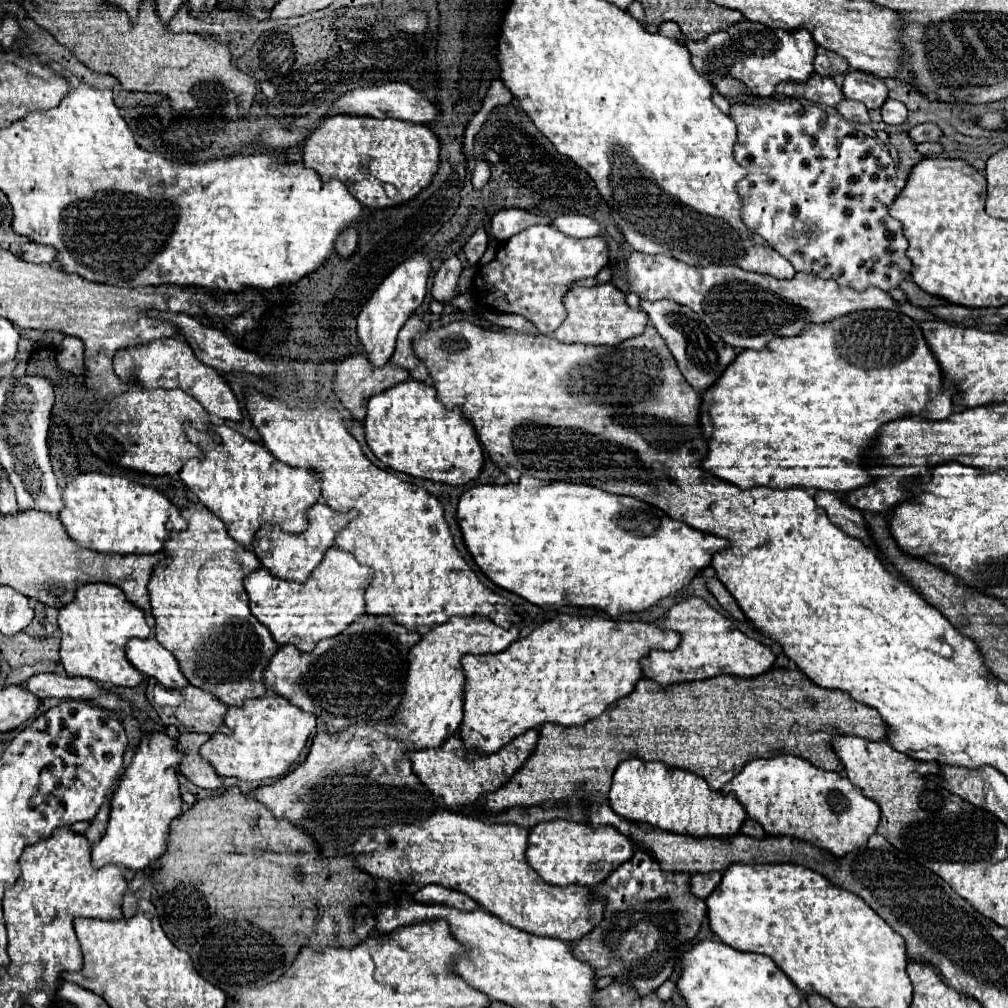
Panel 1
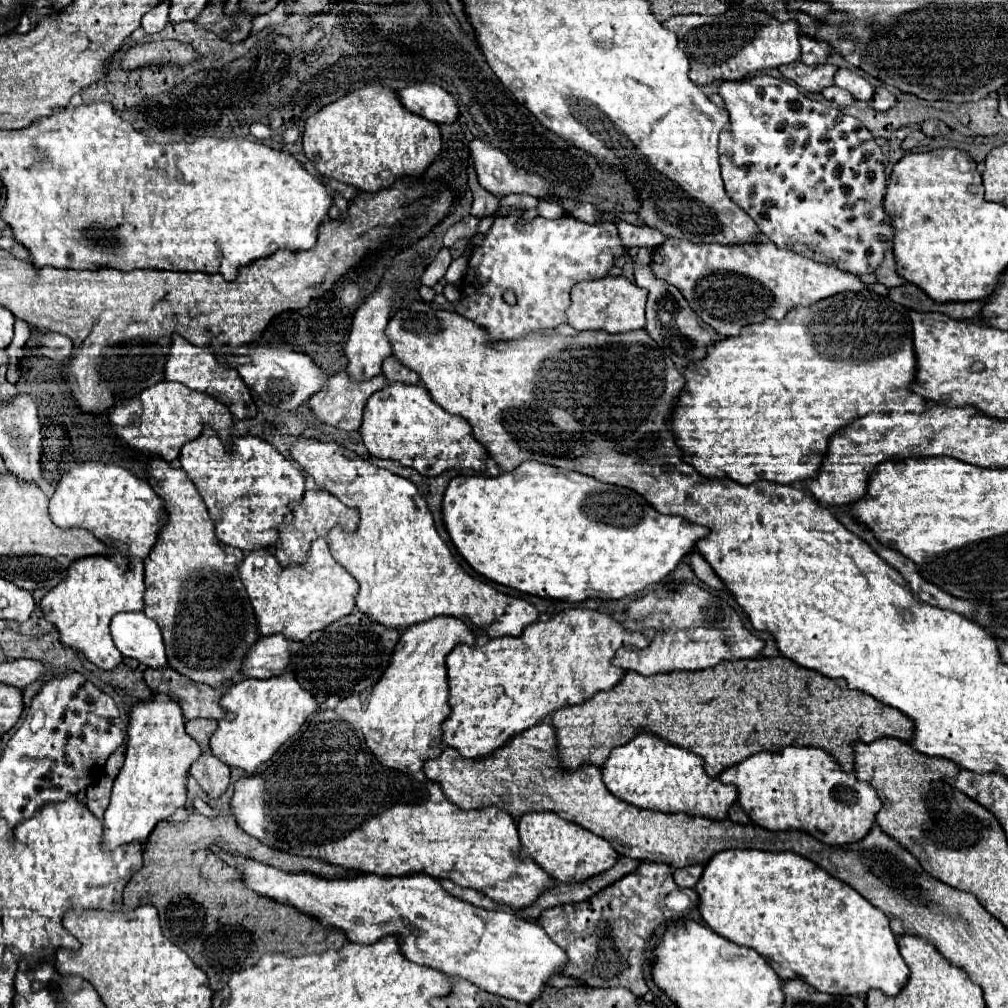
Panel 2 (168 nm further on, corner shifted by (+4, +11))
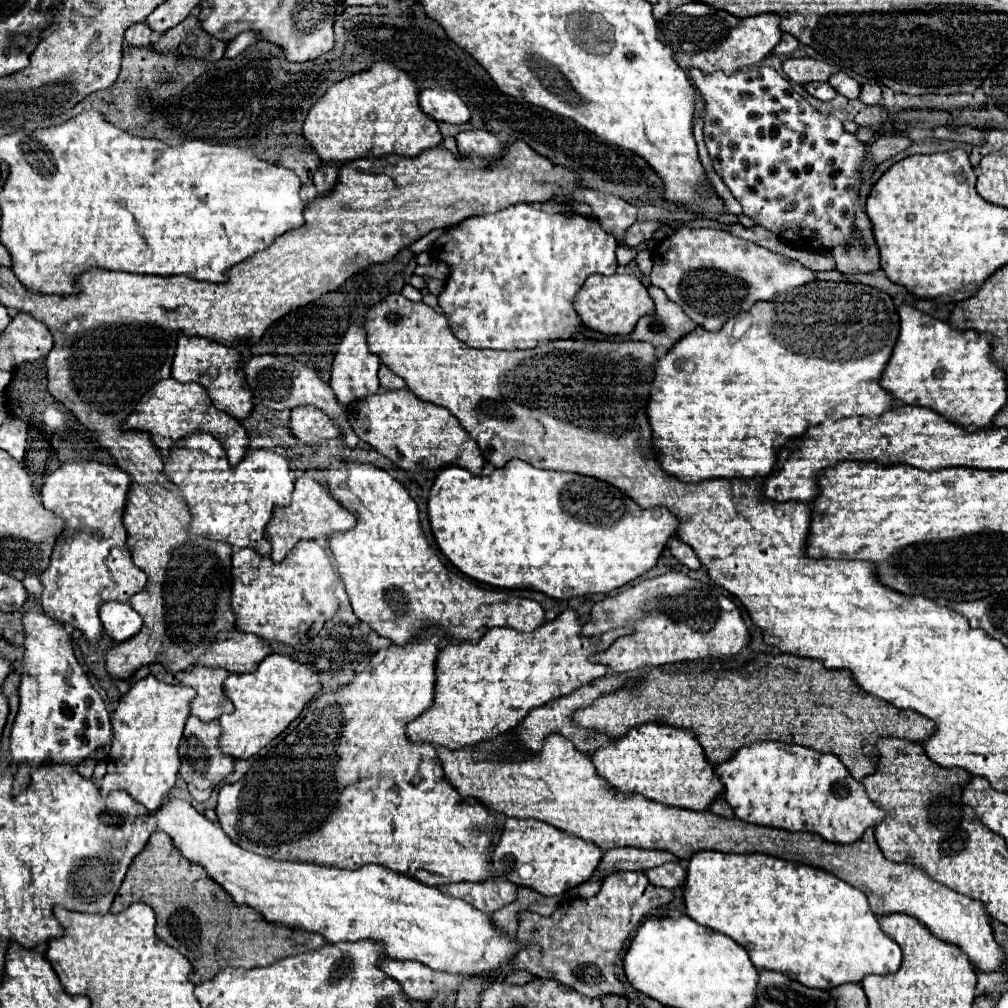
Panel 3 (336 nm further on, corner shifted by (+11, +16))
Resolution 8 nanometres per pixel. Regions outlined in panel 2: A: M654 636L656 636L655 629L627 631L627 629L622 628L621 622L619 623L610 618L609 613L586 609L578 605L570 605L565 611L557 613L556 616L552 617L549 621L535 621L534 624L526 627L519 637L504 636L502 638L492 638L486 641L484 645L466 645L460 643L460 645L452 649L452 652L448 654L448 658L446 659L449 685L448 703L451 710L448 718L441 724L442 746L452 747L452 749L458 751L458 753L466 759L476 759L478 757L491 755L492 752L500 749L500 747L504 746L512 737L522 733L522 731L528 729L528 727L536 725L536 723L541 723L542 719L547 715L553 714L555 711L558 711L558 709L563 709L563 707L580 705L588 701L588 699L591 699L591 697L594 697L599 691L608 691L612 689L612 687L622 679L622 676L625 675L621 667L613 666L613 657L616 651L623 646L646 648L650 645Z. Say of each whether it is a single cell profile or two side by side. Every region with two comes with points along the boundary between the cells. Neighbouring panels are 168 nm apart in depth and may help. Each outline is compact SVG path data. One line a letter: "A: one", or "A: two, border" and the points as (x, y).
A: one

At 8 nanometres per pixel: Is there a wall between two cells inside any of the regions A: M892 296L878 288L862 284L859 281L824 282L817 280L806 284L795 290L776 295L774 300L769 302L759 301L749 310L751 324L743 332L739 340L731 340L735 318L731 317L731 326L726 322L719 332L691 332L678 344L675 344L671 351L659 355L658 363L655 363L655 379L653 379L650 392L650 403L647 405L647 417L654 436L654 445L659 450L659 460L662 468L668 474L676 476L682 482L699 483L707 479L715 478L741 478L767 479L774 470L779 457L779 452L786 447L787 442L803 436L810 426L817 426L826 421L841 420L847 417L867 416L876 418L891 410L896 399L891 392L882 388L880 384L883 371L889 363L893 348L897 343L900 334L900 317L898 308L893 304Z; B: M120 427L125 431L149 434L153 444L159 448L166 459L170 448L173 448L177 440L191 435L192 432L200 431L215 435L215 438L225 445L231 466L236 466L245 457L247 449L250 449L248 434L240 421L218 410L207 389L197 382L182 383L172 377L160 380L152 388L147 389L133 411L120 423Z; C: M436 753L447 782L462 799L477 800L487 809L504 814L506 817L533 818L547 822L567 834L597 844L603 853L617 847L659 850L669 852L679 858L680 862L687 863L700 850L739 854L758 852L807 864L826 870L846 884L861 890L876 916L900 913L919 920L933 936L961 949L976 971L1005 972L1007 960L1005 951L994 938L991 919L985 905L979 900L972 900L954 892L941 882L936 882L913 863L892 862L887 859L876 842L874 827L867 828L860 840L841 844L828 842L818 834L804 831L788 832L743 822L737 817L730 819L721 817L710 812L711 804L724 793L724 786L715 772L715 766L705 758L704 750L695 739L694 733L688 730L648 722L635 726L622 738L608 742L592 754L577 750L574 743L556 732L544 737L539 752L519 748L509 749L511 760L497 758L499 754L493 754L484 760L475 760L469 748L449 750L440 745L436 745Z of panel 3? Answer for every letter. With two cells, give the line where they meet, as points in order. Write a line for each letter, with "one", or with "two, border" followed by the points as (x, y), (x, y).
A: one
B: one
C: two, border (589, 754), (596, 773), (617, 791), (638, 793), (667, 805), (708, 810)

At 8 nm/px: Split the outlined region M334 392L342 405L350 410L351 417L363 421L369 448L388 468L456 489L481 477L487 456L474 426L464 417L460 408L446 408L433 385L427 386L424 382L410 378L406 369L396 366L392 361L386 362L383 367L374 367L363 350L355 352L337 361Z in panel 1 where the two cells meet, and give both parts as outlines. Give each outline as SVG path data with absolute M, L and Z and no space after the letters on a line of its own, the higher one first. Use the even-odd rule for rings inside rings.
M362 350L337 361L334 392L342 405L350 410L351 417L356 421L363 421L367 411L367 403L371 396L378 395L380 392L386 391L395 384L405 382L409 378L409 372L396 366L392 361L386 362L383 367L374 367L374 364L369 362Z
M409 378L378 395L371 396L367 403L363 424L369 448L378 460L394 471L409 474L416 479L449 485L456 489L481 477L487 456L483 445L478 440L474 426L464 417L460 408L446 408L437 396L433 385L427 386L424 382Z

